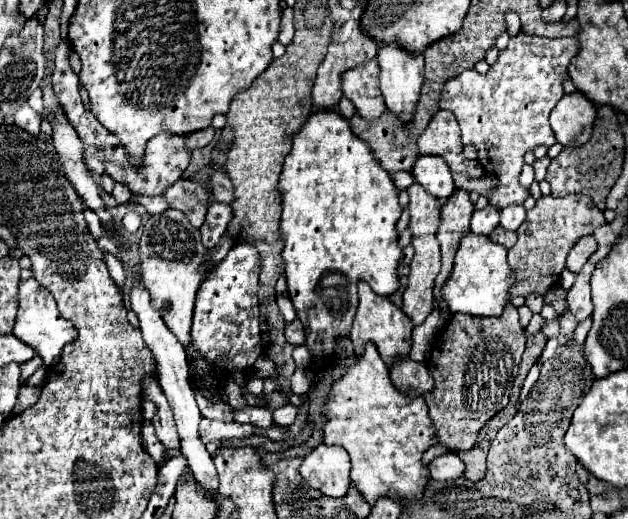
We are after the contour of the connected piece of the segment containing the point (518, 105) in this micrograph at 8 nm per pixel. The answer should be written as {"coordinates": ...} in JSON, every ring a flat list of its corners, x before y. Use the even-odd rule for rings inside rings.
{"coordinates":[[521,30,509,40,507,48,499,52,497,62,487,74,463,72,443,86,439,108,455,114,461,126,463,146,475,146,481,168,499,178,499,184,487,196,493,208,503,210,511,204,523,204,529,196,519,184,523,154,537,146,553,146,557,142,549,126,549,112,565,96,563,80,567,78,571,58,577,54,577,38,549,40,543,36,529,36]]}

